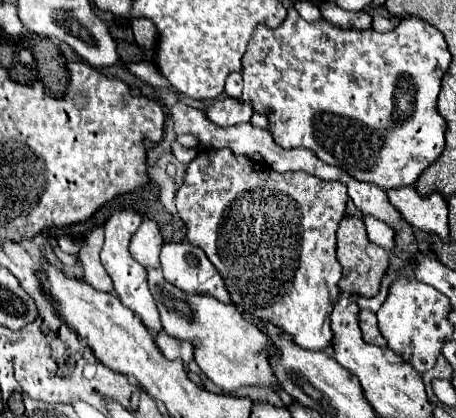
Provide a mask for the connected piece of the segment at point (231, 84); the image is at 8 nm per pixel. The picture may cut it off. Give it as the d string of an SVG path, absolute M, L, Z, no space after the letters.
M239 72L229 74L227 84L225 84L225 94L227 94L227 96L231 96L231 98L239 98L241 90L243 90L243 80L241 80L241 74L239 74Z

